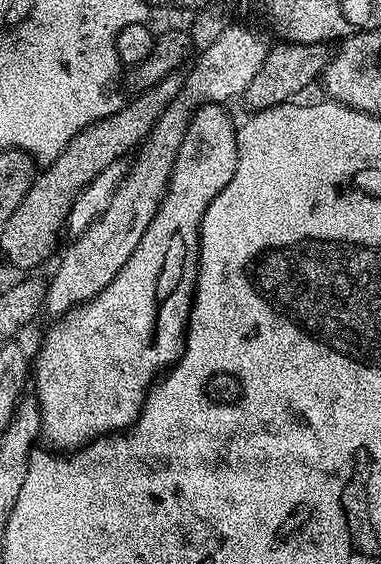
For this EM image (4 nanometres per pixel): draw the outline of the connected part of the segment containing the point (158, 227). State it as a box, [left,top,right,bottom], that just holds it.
[32,104,240,450]

